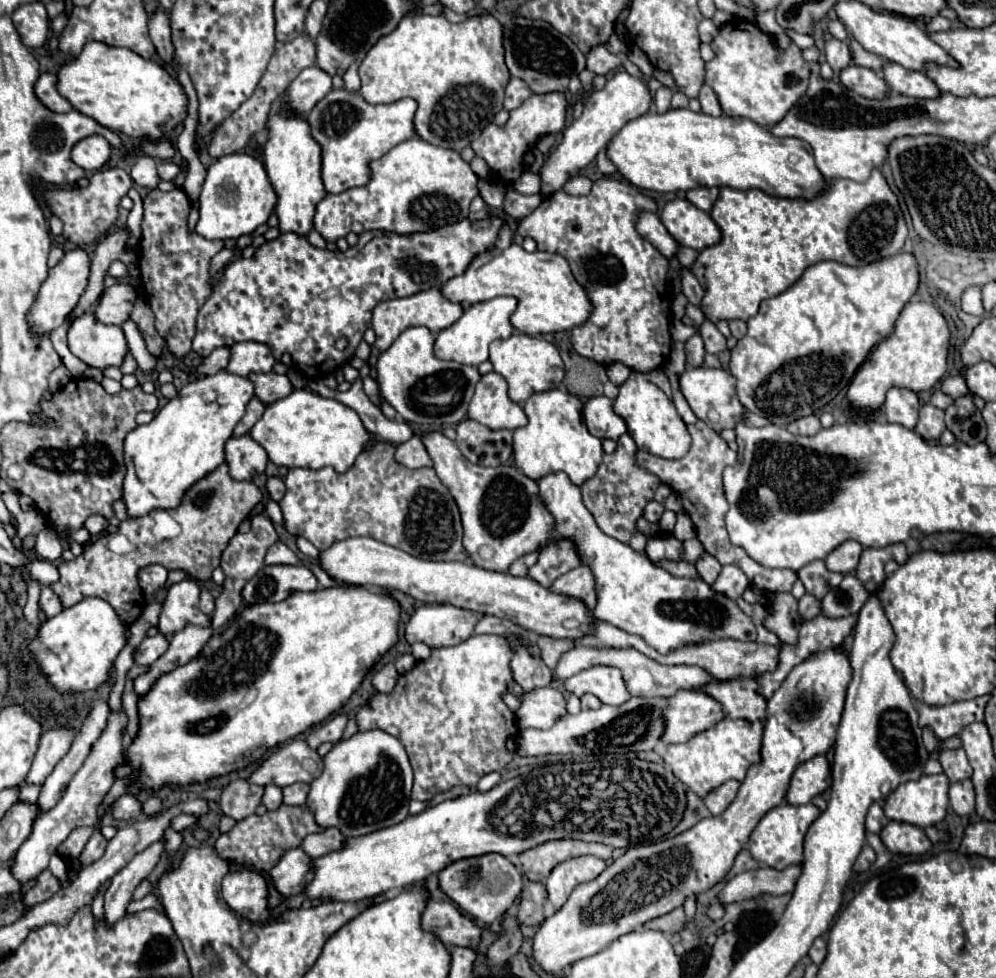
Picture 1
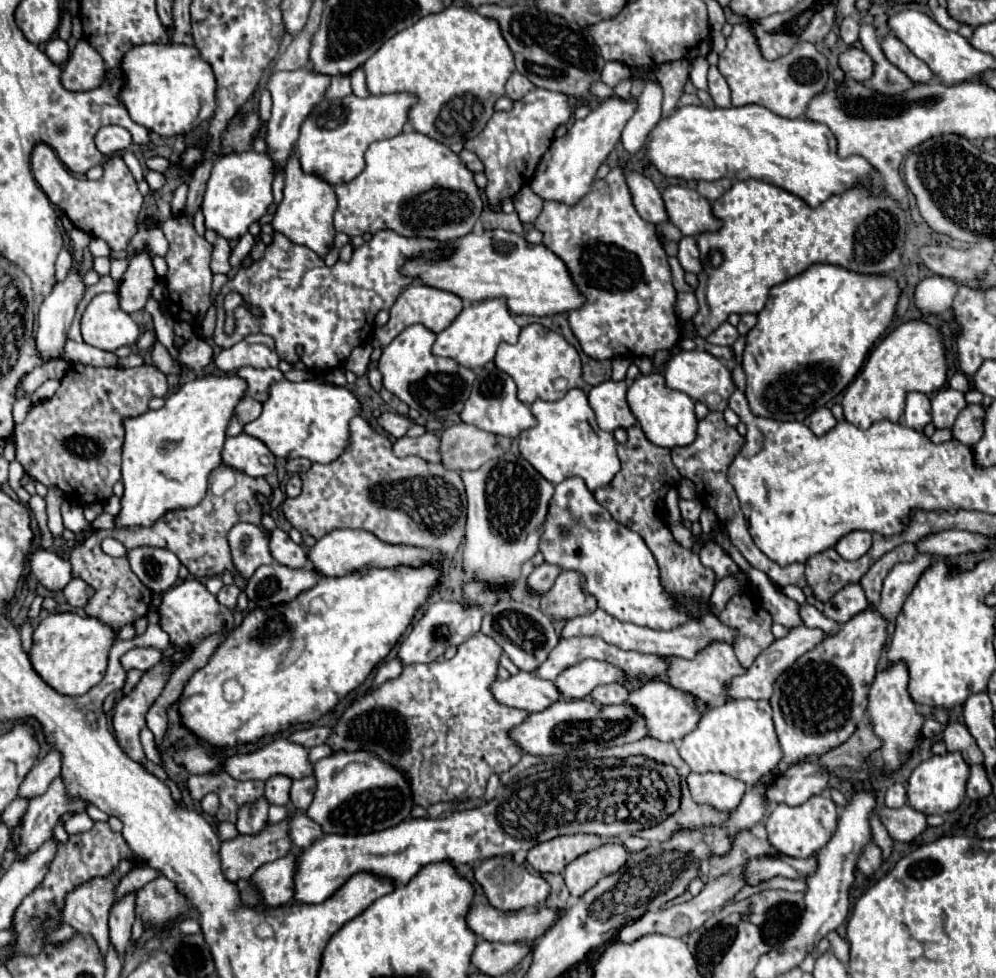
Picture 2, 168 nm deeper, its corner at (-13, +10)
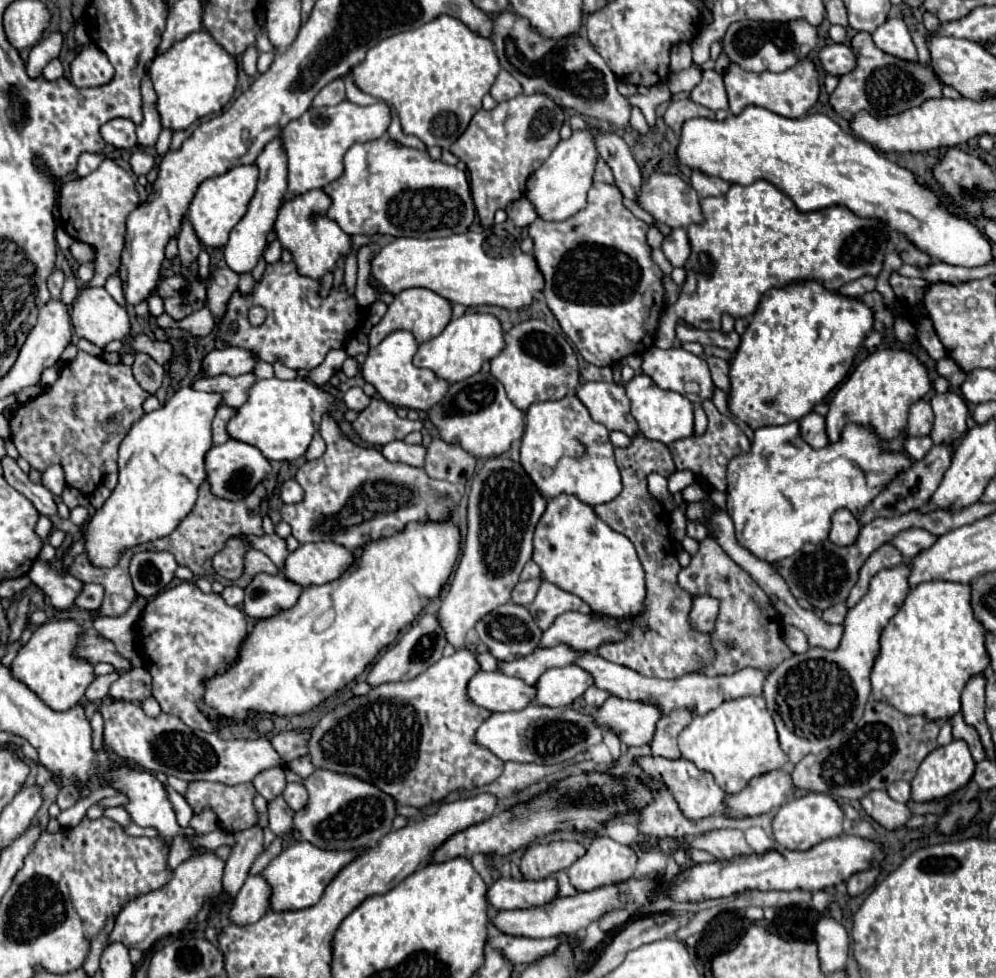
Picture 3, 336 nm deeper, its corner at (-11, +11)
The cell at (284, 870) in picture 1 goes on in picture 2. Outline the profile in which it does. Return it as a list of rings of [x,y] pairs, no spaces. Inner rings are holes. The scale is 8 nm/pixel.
[[[292,849],[286,857],[266,863],[254,873],[252,883],[260,889],[266,905],[278,907],[294,899],[294,867],[300,853],[300,849]]]

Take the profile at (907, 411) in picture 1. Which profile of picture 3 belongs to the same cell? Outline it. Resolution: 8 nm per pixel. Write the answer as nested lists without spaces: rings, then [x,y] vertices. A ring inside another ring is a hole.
[[[918,400],[910,408],[910,418],[908,418],[908,434],[910,436],[928,436],[932,430],[934,414],[928,402]]]

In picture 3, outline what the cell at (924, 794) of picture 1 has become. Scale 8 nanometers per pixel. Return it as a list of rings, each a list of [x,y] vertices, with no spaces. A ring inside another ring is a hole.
[[[952,740],[946,746],[938,746],[924,758],[924,762],[920,764],[920,768],[912,780],[912,800],[916,800],[916,802],[940,800],[940,798],[956,792],[972,778],[974,766],[976,766],[976,762],[964,740]]]

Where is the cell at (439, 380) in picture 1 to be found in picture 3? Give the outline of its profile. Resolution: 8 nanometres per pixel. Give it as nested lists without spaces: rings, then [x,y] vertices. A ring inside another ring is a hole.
[[[406,330],[392,332],[376,348],[368,350],[368,356],[360,368],[360,374],[368,384],[376,388],[380,398],[386,400],[388,404],[404,406],[412,410],[430,410],[434,404],[438,404],[444,398],[448,390],[448,382],[436,378],[432,370],[416,368],[412,364],[412,356],[416,354],[416,350],[418,350],[418,342],[410,332]]]

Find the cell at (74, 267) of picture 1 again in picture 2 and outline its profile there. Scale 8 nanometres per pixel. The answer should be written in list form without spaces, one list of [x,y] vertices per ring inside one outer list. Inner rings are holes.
[[[72,267],[64,281],[58,281],[52,293],[42,301],[38,313],[36,347],[42,357],[56,357],[62,353],[68,329],[76,315],[76,305],[86,293],[86,283],[78,267]]]

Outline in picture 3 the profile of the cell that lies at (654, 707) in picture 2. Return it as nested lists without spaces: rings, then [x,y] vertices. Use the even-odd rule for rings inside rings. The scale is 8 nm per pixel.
[[[610,696],[600,708],[592,712],[602,730],[614,730],[626,746],[644,746],[652,740],[656,722],[662,716],[658,706],[620,700]]]

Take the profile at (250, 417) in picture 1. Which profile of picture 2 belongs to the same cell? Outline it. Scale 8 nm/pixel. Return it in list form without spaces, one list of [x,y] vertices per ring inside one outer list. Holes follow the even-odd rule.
[[[246,395],[238,407],[236,407],[236,413],[228,425],[228,431],[226,435],[238,435],[242,433],[242,429],[246,427],[246,423],[258,419],[258,415],[262,413],[262,403],[258,403],[256,399],[250,399],[250,395]]]

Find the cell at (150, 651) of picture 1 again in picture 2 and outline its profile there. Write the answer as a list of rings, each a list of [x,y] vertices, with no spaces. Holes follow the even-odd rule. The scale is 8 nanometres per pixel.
[[[134,647],[128,653],[124,653],[120,661],[122,661],[124,669],[136,667],[140,671],[146,671],[146,669],[154,667],[160,659],[162,659],[162,651],[158,651],[154,647]]]

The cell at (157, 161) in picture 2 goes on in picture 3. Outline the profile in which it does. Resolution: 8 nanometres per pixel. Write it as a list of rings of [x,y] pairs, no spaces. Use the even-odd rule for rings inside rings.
[[[144,150],[134,152],[132,158],[130,158],[130,168],[132,168],[132,172],[134,172],[136,176],[148,174],[148,172],[152,170],[152,166],[154,166],[154,156],[148,154],[148,152],[144,152]]]

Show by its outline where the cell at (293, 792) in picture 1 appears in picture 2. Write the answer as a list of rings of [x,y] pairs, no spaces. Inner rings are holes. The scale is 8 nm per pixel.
[[[304,777],[304,779],[296,779],[292,781],[292,789],[290,789],[290,799],[294,803],[296,809],[300,811],[306,811],[312,803],[312,797],[314,797],[314,777]]]

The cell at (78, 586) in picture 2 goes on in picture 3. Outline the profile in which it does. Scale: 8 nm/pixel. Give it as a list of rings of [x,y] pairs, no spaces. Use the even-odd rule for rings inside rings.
[[[86,584],[80,596],[76,598],[76,606],[84,610],[98,610],[104,600],[104,588],[100,584]]]

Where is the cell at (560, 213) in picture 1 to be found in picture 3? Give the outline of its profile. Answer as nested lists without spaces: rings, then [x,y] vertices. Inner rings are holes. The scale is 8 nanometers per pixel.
[[[594,182],[588,192],[588,206],[564,222],[546,222],[536,218],[528,226],[528,236],[534,242],[534,260],[544,276],[544,298],[564,334],[574,342],[582,358],[594,366],[612,366],[628,354],[640,354],[654,344],[660,314],[664,310],[662,270],[650,258],[646,244],[648,224],[638,220],[622,204],[622,194],[616,186]]]

